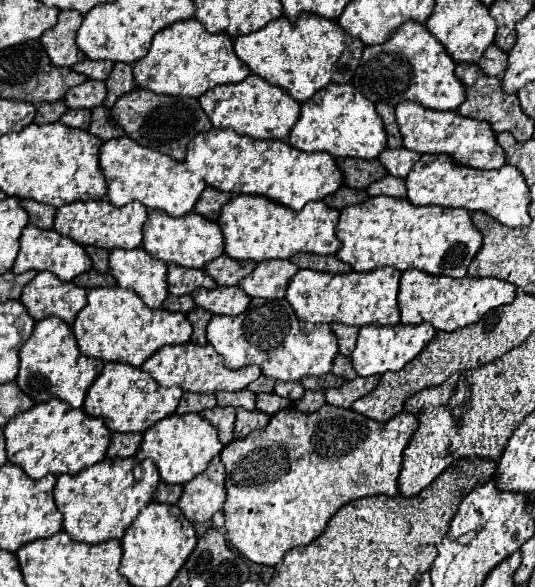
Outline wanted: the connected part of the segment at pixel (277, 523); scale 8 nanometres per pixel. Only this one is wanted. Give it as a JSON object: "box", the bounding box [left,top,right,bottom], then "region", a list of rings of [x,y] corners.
{"box":[221,403,417,565],"region":[[[329,403],[315,413],[301,413],[295,407],[279,411],[271,417],[269,427],[251,433],[245,439],[235,439],[221,451],[221,461],[227,471],[227,501],[223,511],[229,543],[253,563],[277,565],[287,551],[315,541],[327,529],[329,519],[353,499],[367,495],[399,495],[397,477],[401,471],[403,449],[409,445],[417,427],[417,415],[407,411],[387,423],[373,421],[353,409]]]}

